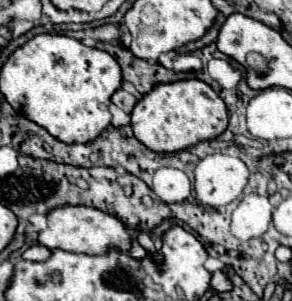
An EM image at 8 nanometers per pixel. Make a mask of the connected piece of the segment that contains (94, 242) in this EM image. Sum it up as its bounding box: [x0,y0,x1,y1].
[39,207,131,255]

